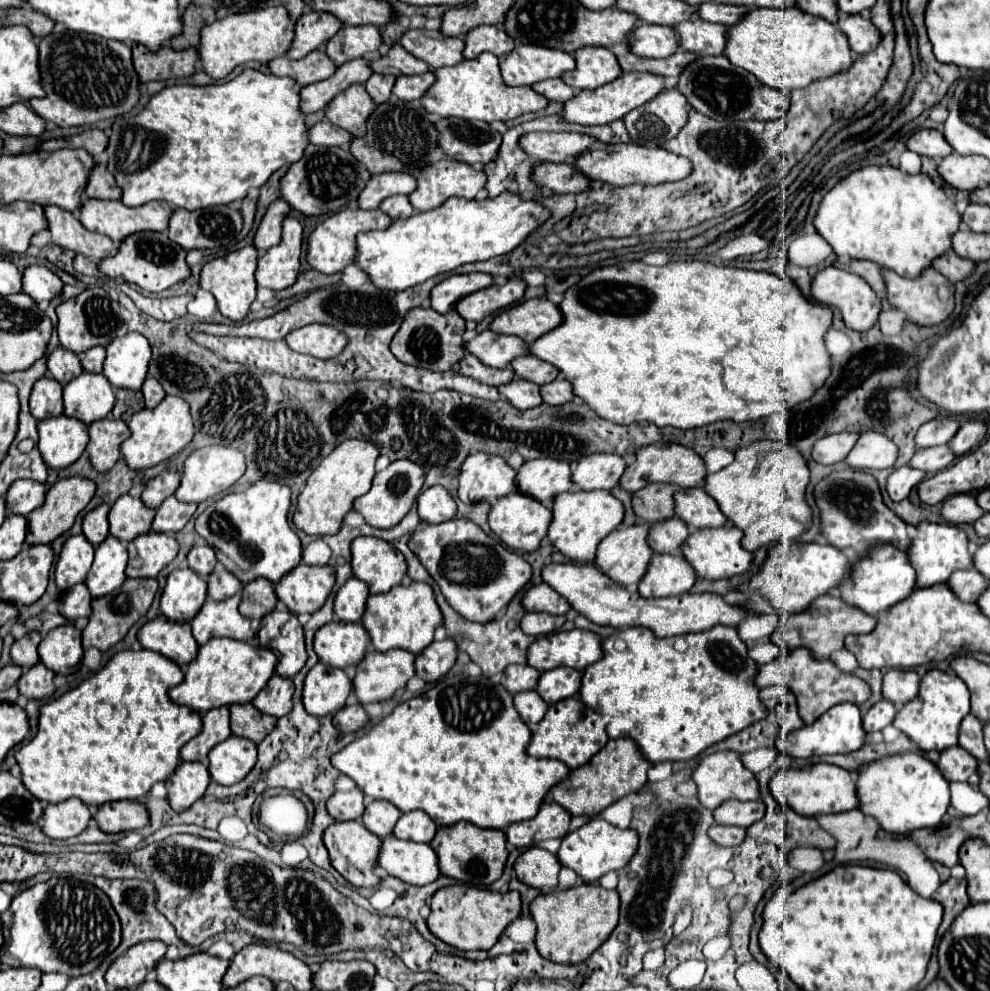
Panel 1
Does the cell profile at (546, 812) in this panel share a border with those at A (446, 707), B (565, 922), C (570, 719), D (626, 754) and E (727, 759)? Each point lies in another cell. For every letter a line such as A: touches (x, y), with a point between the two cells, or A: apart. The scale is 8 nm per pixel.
A: touches (528, 818)
B: apart
C: apart
D: touches (560, 805)
E: apart

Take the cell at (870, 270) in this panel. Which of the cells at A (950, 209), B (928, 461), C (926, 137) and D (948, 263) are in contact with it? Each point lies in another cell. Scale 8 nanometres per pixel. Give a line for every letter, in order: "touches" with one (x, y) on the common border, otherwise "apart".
A: touches (861, 259)
B: apart
C: apart
D: apart

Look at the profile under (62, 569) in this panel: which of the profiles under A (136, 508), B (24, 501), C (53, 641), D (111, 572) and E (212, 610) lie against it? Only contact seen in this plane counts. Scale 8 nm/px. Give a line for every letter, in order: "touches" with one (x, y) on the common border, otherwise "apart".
A: apart
B: apart
C: apart
D: touches (91, 564)
E: apart

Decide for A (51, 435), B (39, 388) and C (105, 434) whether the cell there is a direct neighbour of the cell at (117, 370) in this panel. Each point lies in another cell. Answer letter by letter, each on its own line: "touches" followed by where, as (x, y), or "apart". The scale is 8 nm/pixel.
A: apart
B: apart
C: apart

